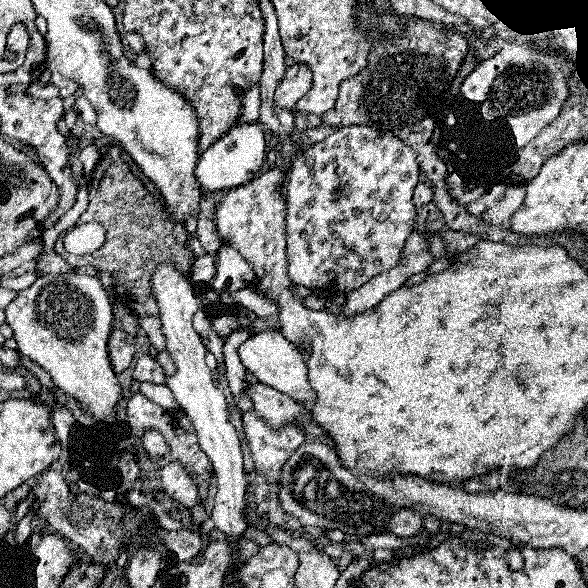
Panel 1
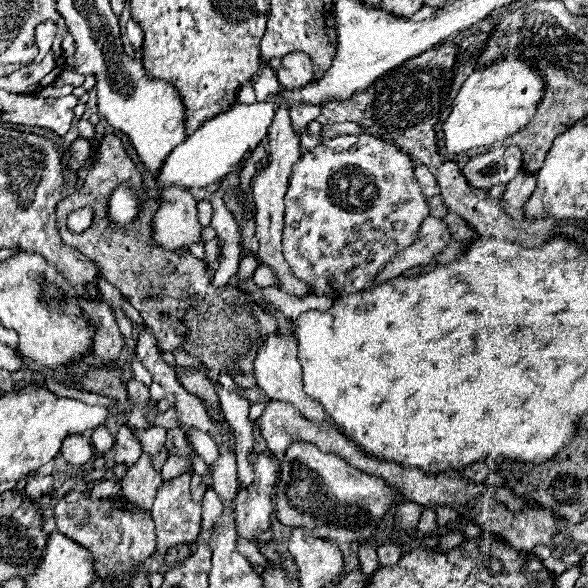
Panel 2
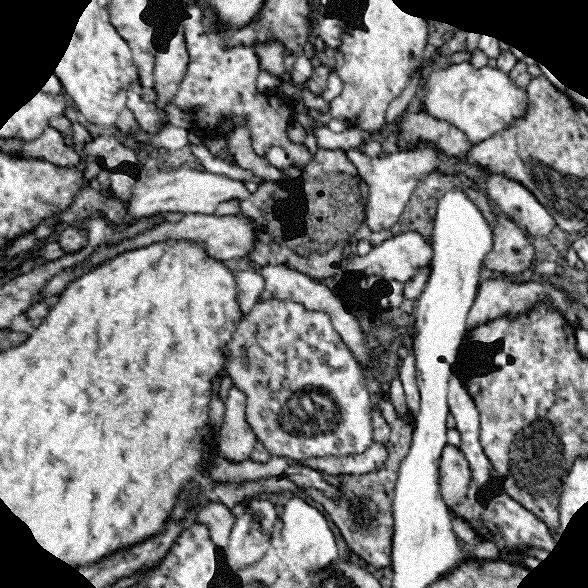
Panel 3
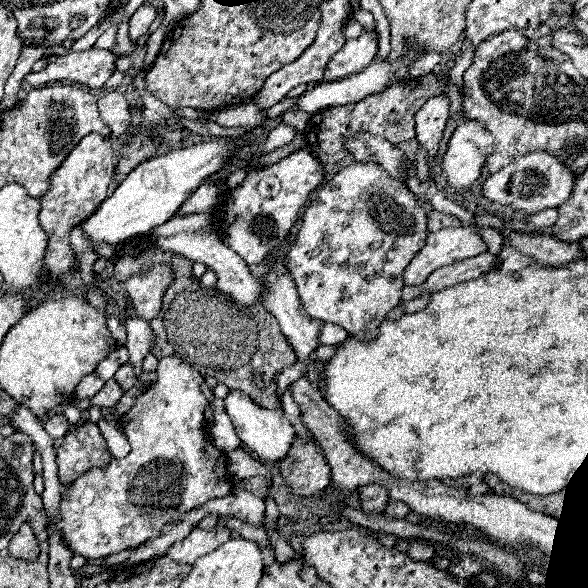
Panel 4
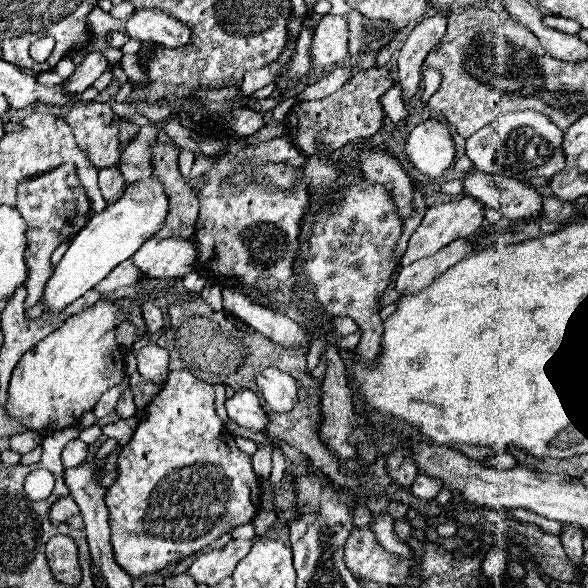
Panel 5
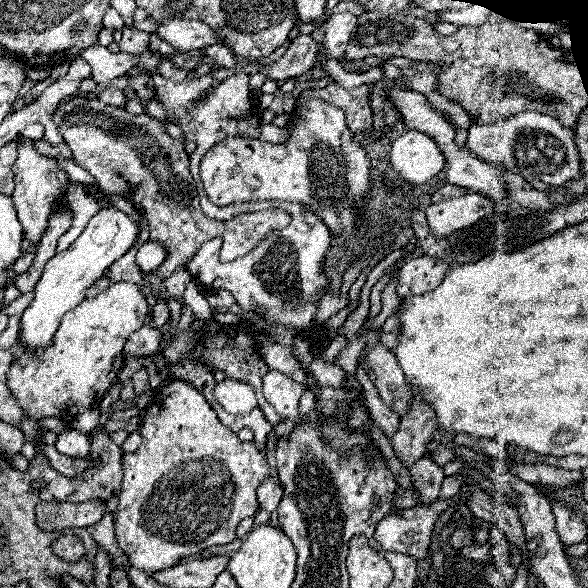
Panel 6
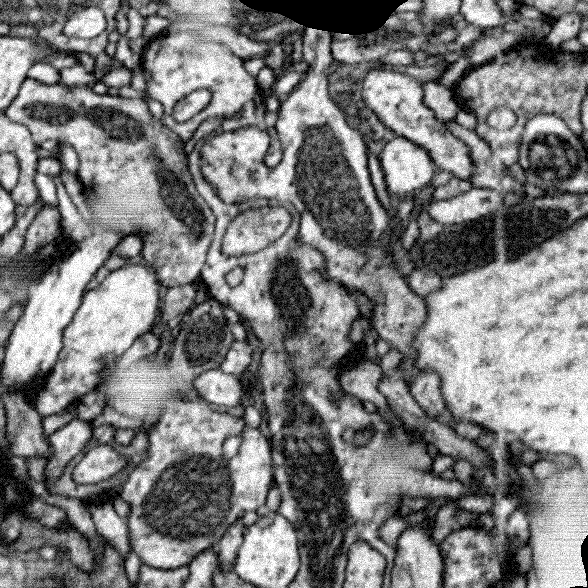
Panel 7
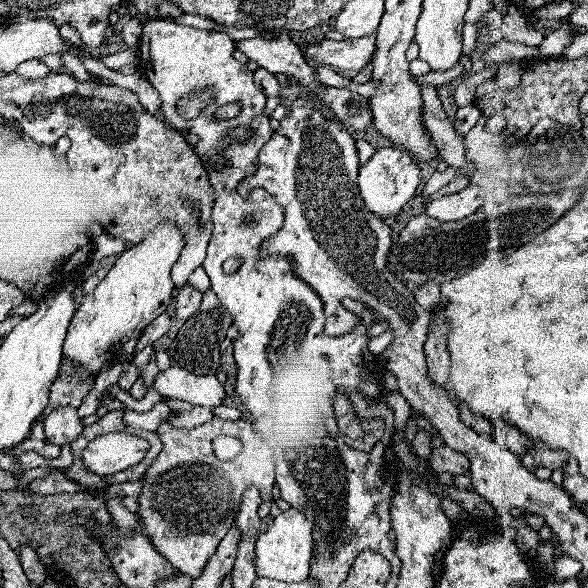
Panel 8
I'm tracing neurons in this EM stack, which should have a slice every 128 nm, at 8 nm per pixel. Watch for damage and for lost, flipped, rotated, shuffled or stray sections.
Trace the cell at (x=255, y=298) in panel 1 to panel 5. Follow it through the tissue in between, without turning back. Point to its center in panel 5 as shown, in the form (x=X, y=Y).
(x=344, y=327)

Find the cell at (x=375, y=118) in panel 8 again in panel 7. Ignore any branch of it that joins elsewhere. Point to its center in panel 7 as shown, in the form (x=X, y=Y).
(x=395, y=98)

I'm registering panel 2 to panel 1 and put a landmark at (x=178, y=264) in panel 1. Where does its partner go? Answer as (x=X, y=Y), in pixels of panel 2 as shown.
(x=169, y=254)

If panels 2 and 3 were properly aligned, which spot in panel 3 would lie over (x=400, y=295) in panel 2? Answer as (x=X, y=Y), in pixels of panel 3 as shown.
(x=211, y=366)

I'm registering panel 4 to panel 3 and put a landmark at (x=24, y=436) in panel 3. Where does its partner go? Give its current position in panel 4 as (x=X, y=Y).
(x=569, y=421)

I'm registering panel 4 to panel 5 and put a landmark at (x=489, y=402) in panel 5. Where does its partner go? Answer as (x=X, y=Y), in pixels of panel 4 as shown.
(x=473, y=427)

